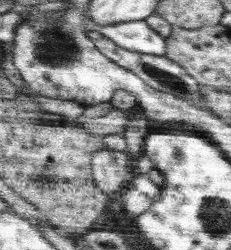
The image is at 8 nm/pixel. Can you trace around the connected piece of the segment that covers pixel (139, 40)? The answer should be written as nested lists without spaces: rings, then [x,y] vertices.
[[[83,16],[88,31],[96,31],[113,39],[122,48],[135,50],[142,54],[165,56],[165,38],[152,30],[145,20],[119,22],[112,26],[98,26],[89,16]]]

